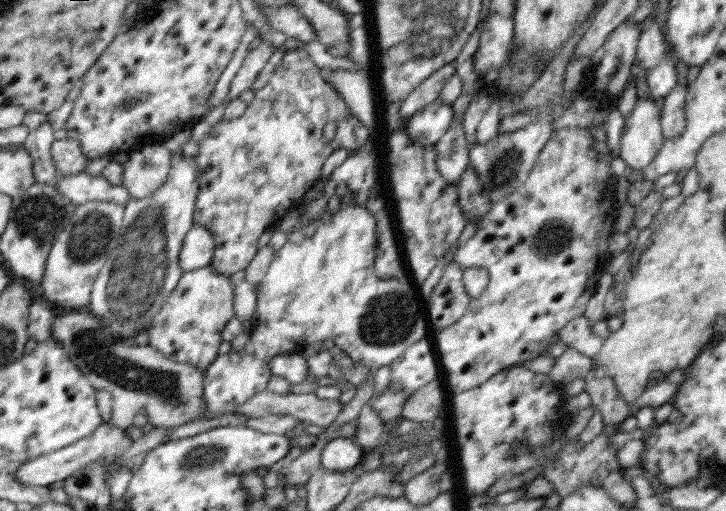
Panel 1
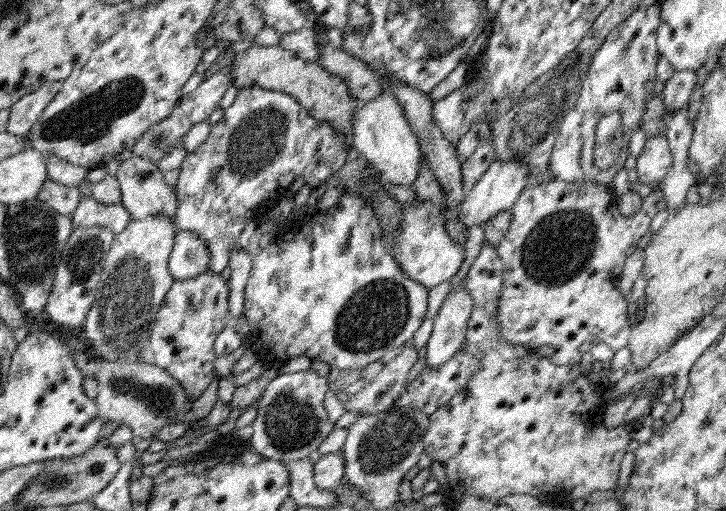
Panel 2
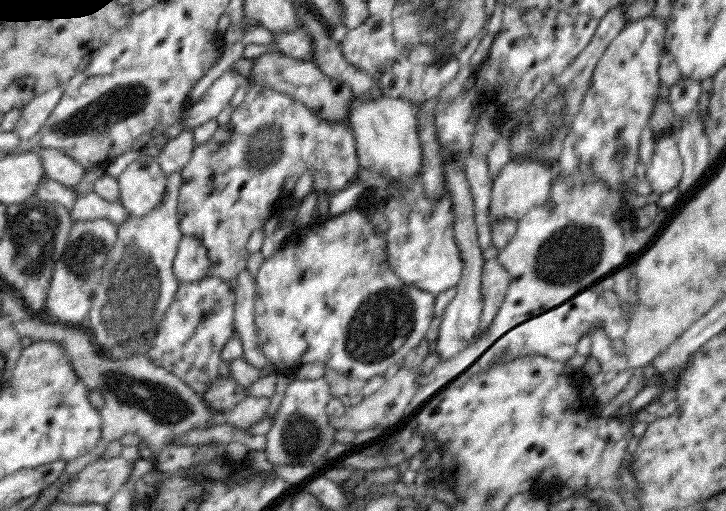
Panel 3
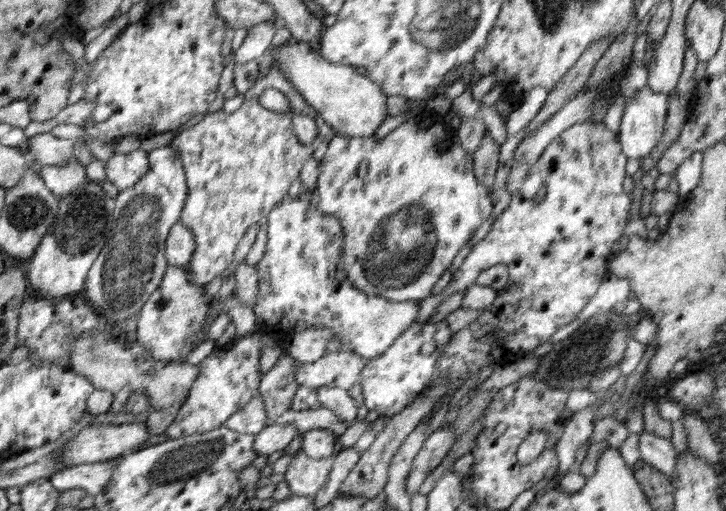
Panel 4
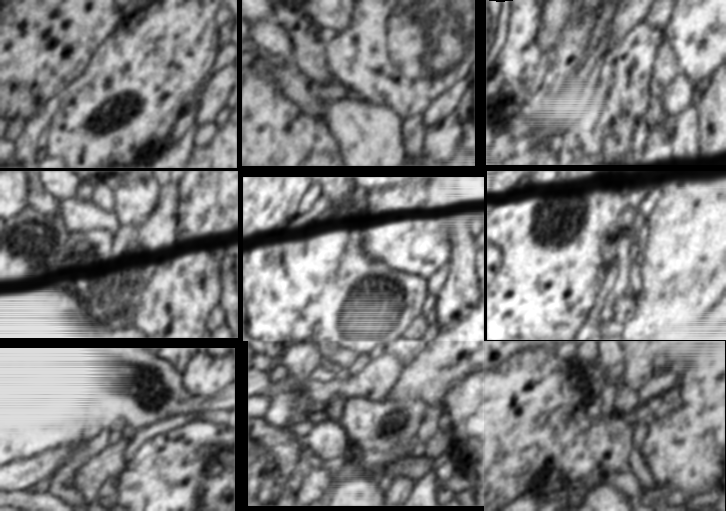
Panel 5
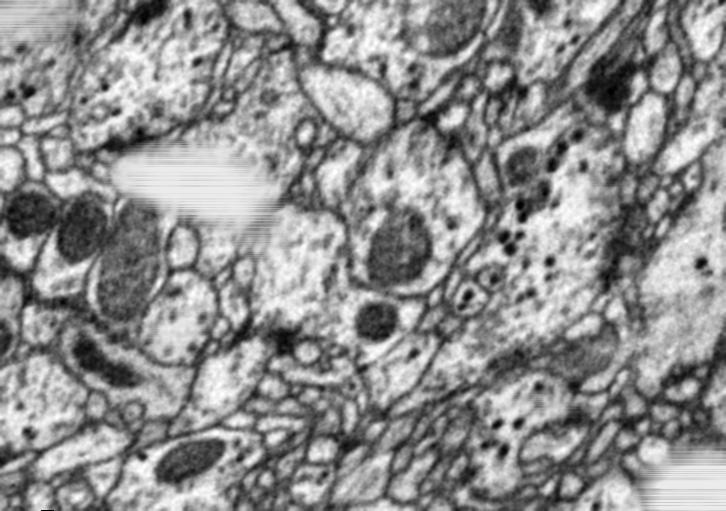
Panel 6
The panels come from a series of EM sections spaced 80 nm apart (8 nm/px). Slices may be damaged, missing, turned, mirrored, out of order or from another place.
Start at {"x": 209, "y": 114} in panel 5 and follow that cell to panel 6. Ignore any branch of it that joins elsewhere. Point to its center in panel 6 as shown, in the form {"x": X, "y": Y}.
{"x": 247, "y": 53}

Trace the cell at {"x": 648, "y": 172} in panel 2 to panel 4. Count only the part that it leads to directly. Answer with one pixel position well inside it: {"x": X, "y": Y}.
{"x": 641, "y": 131}

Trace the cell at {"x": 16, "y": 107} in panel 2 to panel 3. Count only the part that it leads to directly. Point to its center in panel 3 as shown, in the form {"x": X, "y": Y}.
{"x": 33, "y": 115}

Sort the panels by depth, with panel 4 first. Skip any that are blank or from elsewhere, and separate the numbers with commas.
4, 6, 1, 5, 3, 2

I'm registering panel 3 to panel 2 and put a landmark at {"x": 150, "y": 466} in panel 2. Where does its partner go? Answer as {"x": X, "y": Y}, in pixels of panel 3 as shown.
{"x": 157, "y": 474}

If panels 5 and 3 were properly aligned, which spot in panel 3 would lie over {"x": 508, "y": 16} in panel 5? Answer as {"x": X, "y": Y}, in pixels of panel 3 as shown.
{"x": 505, "y": 4}

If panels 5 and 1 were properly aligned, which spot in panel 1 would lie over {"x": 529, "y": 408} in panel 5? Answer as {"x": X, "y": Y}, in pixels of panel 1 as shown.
{"x": 512, "y": 422}

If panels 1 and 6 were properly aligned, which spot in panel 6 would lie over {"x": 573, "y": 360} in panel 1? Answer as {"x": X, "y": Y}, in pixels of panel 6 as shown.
{"x": 591, "y": 358}

